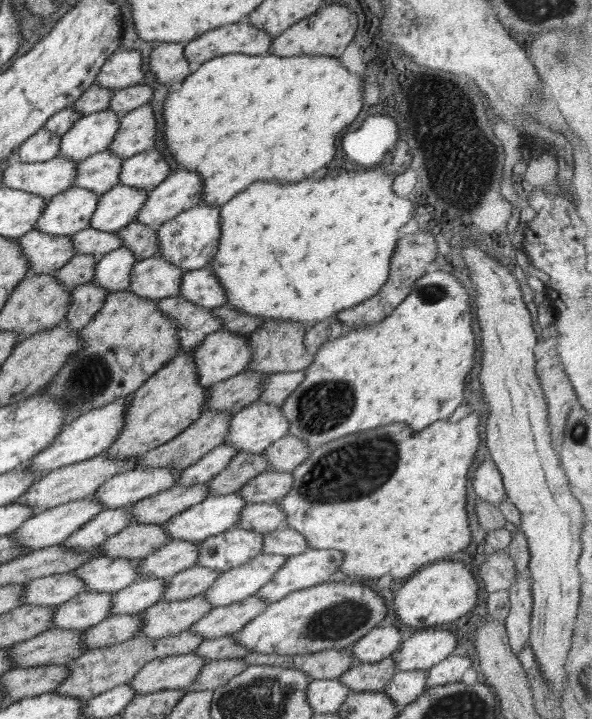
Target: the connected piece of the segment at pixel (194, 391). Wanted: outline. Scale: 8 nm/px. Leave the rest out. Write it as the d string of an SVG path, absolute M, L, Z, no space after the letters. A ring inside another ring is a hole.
M180 352L132 394L125 408L124 424L116 442L104 454L114 459L140 457L178 436L200 418L210 387L202 387L192 352Z

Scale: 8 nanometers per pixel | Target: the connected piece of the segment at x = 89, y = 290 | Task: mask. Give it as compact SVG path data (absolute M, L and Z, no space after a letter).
M91 281L71 290L70 310L64 319L64 324L72 330L84 329L90 320L102 308L104 299L109 293L106 286L100 286Z

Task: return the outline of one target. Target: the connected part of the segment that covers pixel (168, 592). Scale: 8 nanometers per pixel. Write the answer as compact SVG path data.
M196 564L167 580L161 600L188 600L203 594L221 574L219 570Z

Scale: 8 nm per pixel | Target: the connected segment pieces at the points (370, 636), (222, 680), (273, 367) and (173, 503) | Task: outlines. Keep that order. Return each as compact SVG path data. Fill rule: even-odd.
M388 625L387 627L374 627L369 630L362 638L359 638L353 647L353 658L356 663L378 662L388 658L398 650L402 638L397 627Z
M243 658L210 661L200 669L197 679L188 688L185 688L185 692L208 689L215 691L240 674L246 667L248 664L243 661Z
M268 319L263 321L258 328L254 329L247 338L250 342L250 351L252 351L250 362L246 370L254 373L295 372L302 371L310 366L315 354L310 354L306 348L307 328L304 323L296 321L280 321Z
M207 483L192 486L176 484L131 505L129 511L135 520L132 524L163 524L174 515L202 502L208 494Z

